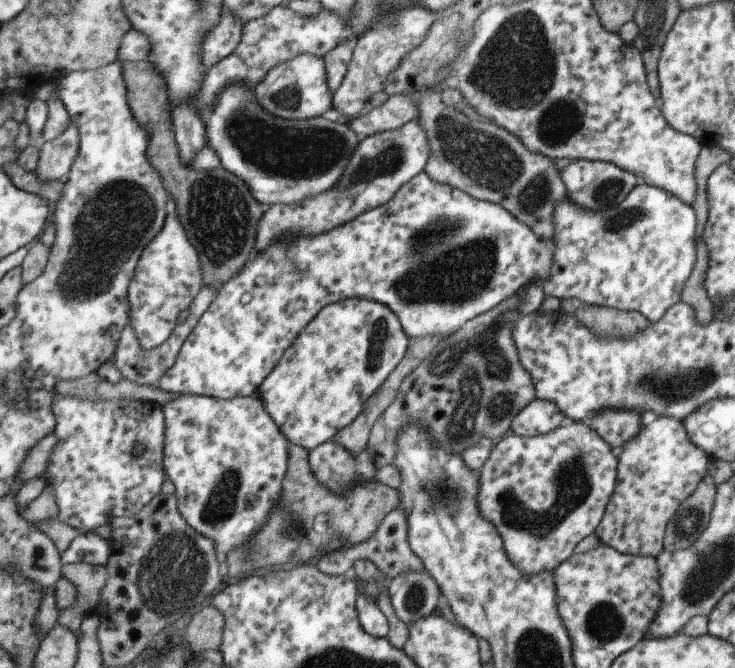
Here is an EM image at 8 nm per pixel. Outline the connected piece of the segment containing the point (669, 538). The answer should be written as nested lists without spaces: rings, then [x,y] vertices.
[[[704,475],[696,490],[680,503],[671,524],[666,527],[664,551],[676,552],[695,543],[709,523],[716,491],[711,476]]]

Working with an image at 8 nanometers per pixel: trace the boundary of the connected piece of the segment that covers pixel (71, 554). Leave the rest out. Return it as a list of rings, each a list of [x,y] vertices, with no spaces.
[[[92,532],[83,533],[75,538],[61,554],[63,564],[86,563],[92,566],[106,564],[111,549],[108,543]]]

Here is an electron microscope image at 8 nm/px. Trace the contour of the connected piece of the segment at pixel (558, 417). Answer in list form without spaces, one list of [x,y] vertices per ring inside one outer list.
[[[536,398],[512,419],[510,430],[521,437],[533,437],[552,432],[566,421],[555,402]]]

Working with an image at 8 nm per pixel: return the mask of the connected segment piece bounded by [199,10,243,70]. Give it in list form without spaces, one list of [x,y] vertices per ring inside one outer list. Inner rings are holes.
[[[221,13],[219,23],[205,36],[201,56],[204,68],[218,64],[240,44],[242,24],[231,13]]]

